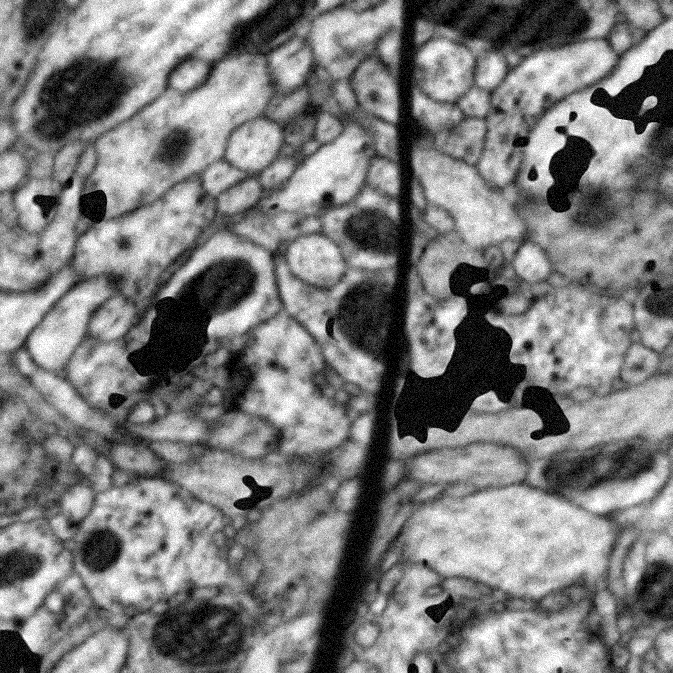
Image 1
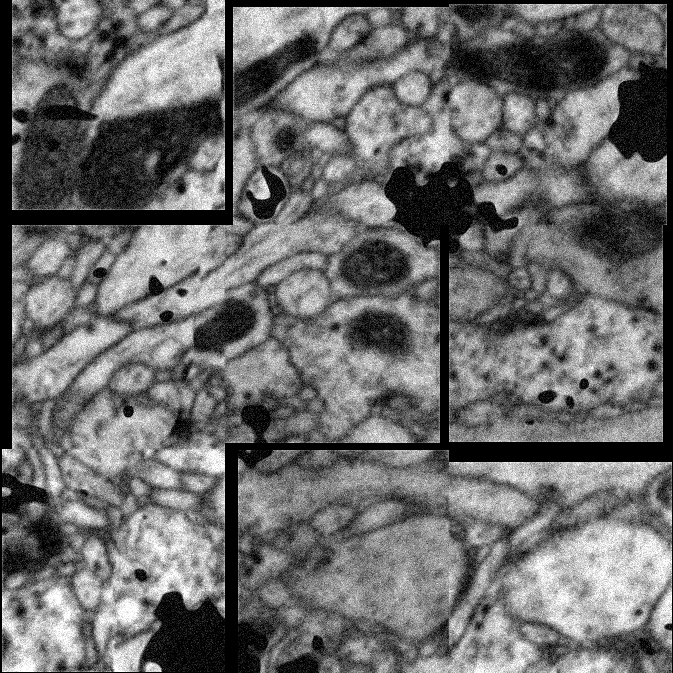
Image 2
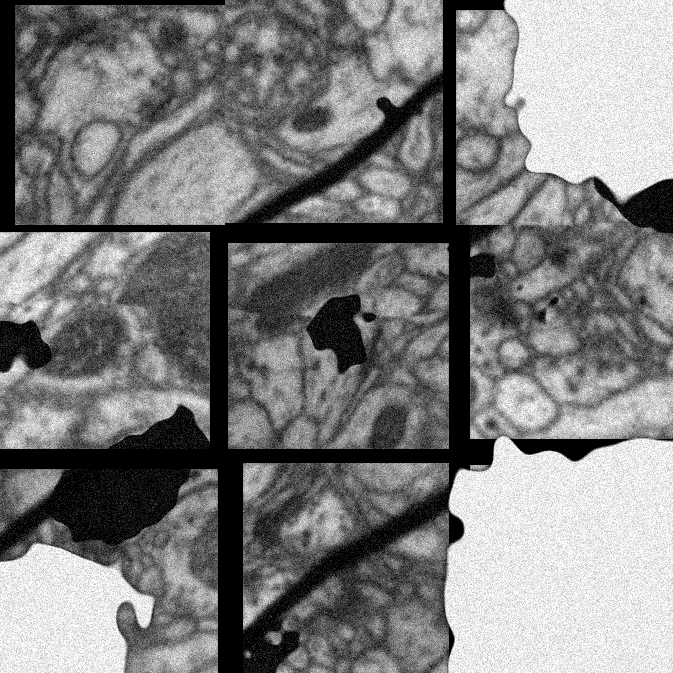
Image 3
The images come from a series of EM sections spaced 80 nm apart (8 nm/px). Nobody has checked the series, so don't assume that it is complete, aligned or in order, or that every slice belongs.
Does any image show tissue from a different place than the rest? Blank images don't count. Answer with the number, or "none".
none

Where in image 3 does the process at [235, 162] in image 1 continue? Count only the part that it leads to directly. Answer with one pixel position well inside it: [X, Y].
[400, 307]

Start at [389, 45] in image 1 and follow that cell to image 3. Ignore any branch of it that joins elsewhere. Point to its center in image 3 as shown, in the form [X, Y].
[299, 437]

